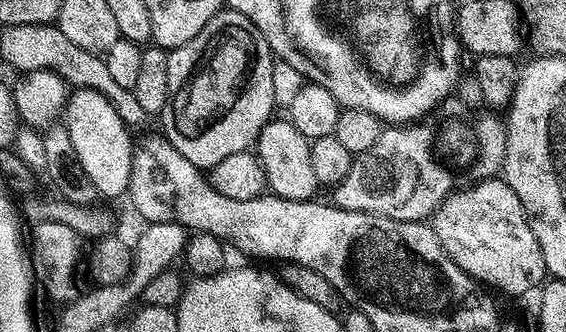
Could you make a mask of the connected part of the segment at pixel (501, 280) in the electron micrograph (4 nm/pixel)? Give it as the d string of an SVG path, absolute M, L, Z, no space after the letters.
M502 179L476 182L476 185L471 183L452 191L435 210L429 224L437 235L437 243L441 243L461 271L484 287L519 297L534 285L542 286L548 271L541 247L527 222L527 213L521 207L521 199L517 199Z

